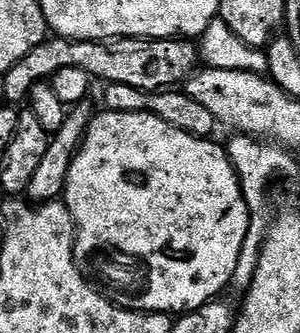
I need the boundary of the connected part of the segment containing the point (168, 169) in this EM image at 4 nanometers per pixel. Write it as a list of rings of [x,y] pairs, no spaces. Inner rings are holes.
[[[145,108],[139,110],[106,110],[103,114],[95,113],[89,119],[88,125],[82,136],[82,144],[74,153],[70,171],[66,177],[66,193],[64,201],[74,217],[76,241],[74,250],[94,250],[98,242],[114,242],[114,246],[122,246],[122,250],[130,250],[130,254],[142,254],[154,270],[150,270],[150,294],[142,298],[142,310],[152,314],[168,314],[181,316],[190,311],[198,310],[208,302],[215,301],[218,294],[227,285],[233,283],[236,264],[240,258],[245,236],[249,233],[248,218],[252,214],[251,206],[246,203],[242,195],[242,183],[238,180],[238,173],[230,162],[230,156],[225,145],[217,146],[210,138],[198,138],[194,134],[184,132],[164,120],[160,116],[151,114]]]

